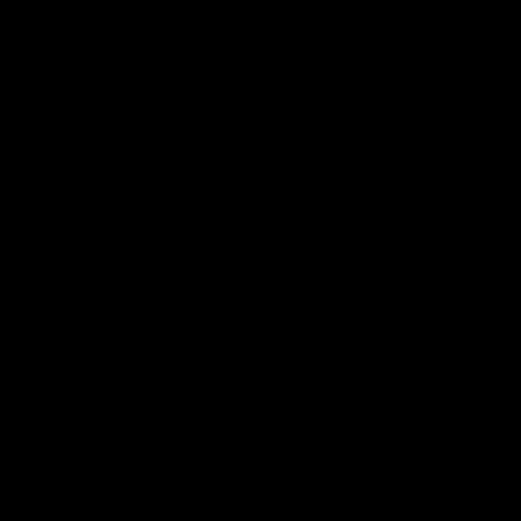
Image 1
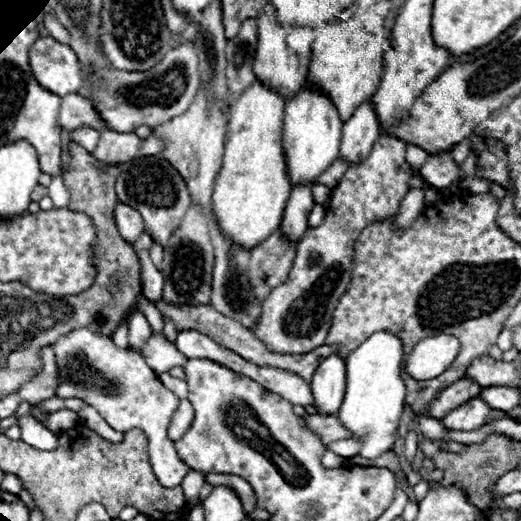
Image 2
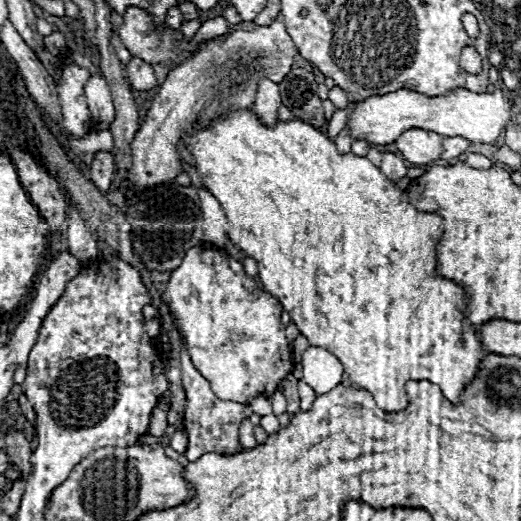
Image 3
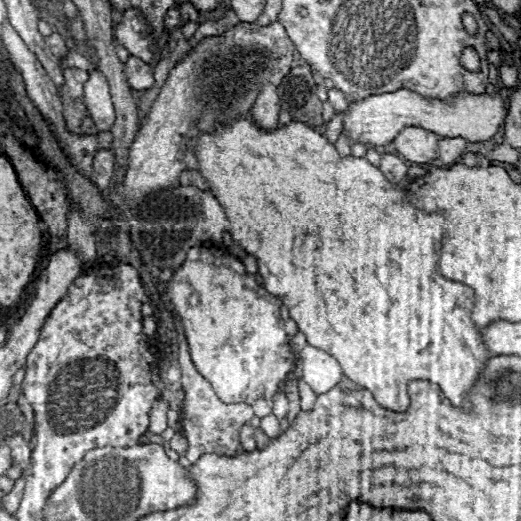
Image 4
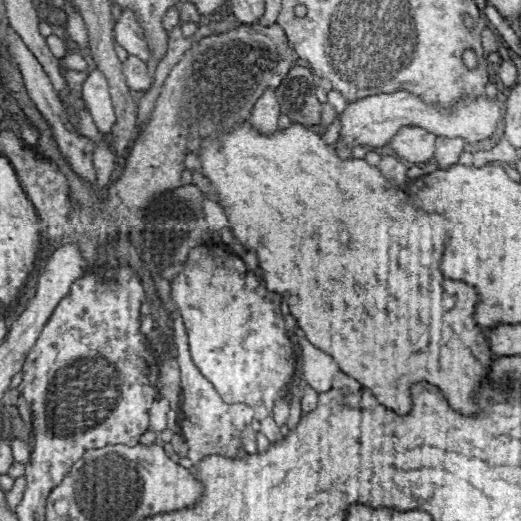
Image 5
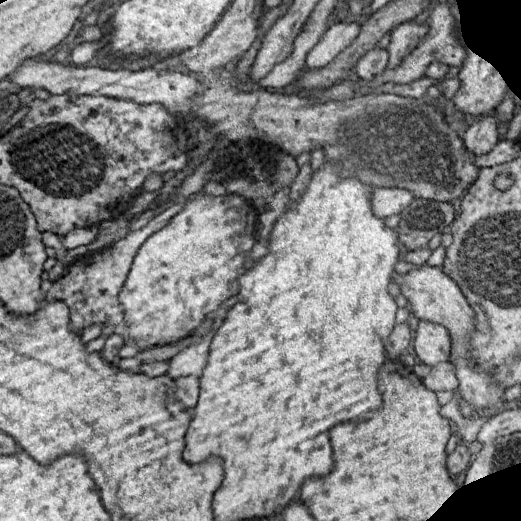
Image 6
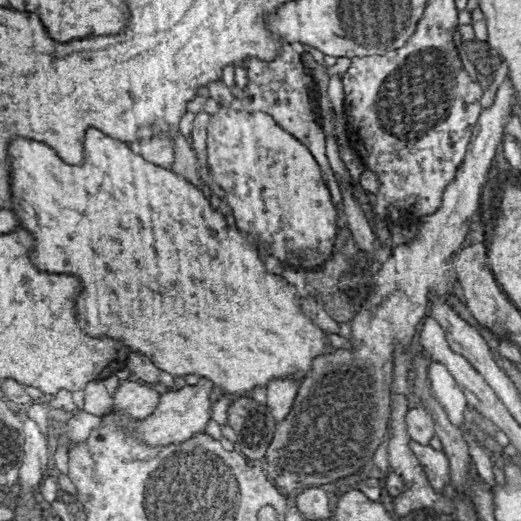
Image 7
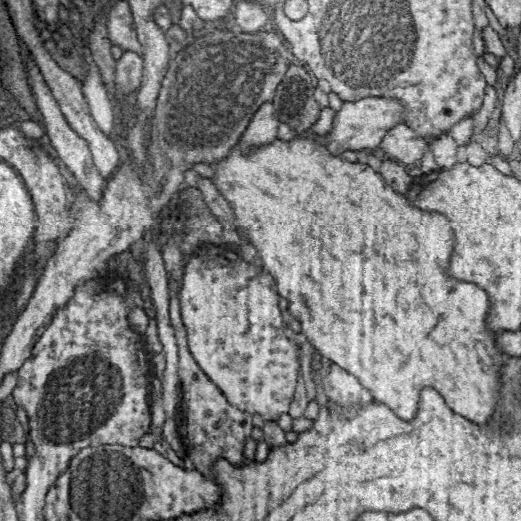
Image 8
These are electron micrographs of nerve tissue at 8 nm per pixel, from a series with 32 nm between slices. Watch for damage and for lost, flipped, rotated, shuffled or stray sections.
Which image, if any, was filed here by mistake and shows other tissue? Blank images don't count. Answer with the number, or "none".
2

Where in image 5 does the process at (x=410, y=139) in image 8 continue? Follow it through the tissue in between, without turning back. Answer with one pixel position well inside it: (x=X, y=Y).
(x=414, y=144)

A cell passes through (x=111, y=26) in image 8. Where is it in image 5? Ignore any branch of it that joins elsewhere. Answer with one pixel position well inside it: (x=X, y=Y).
(x=128, y=33)

